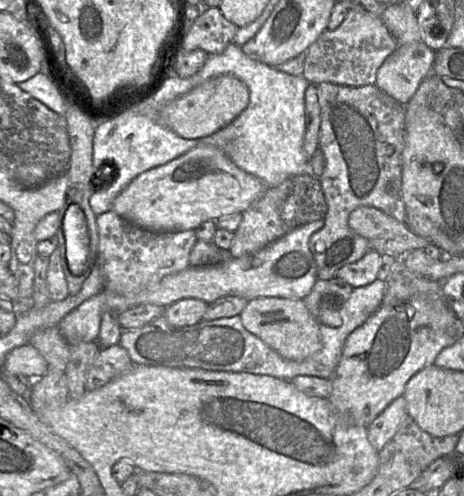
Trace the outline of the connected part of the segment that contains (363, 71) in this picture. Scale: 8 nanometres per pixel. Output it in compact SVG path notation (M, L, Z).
M350 9L337 29L326 29L305 51L307 58L303 77L310 84L327 82L347 87L376 84L379 68L397 47L397 41L381 17Z

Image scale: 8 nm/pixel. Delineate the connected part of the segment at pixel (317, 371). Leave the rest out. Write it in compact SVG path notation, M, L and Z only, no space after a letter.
M317 279L310 293L302 300L318 322L322 347L318 352L301 361L291 361L281 357L244 328L240 315L216 320L201 320L185 327L175 327L164 316L160 316L141 328L122 331L119 343L127 351L133 365L243 372L269 375L284 380L291 380L296 376L330 379L341 358L346 338L382 304L385 283L386 281L376 279L366 286L353 288L345 304L347 320L342 321L339 327L331 327L323 324L319 318L320 300L329 280Z

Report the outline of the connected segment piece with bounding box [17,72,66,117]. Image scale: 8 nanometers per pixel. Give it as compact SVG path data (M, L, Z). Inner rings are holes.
M39 72L17 85L50 110L64 117L66 112L65 99L48 76Z

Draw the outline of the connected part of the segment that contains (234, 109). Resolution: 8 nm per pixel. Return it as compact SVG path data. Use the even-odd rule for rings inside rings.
M220 75L164 106L158 114L158 121L182 138L202 138L228 125L245 110L248 104L249 90L246 84L232 75Z

